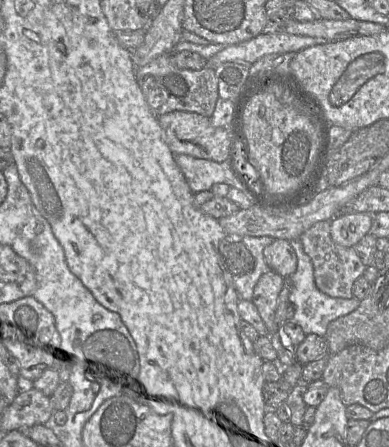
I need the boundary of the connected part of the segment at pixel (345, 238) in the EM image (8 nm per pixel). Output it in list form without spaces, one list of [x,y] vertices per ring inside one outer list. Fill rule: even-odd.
[[[366,212],[337,214],[330,225],[333,241],[341,246],[355,246],[370,232],[373,215]]]

